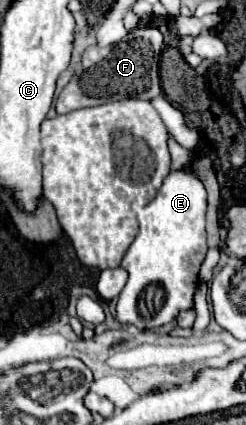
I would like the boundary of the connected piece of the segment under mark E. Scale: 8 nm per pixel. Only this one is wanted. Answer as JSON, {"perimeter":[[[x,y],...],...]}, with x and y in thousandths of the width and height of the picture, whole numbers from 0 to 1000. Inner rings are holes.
{"perimeter":[[[699,402],[650,449],[634,454],[634,464],[618,473],[593,478],[593,487],[561,501],[561,520],[569,520],[569,548],[553,553],[553,562],[537,567],[528,586],[512,591],[504,609],[496,609],[496,628],[520,638],[520,666],[496,680],[488,699],[480,699],[480,736],[472,751],[488,760],[512,765],[545,765],[561,774],[634,774],[659,765],[683,765],[691,755],[715,751],[715,741],[732,732],[764,732],[789,722],[789,689],[797,675],[813,666],[813,628],[837,609],[846,595],[846,572],[837,572],[837,445],[821,435],[821,426],[805,416],[789,416],[772,402]],[[618,666],[650,666],[675,685],[659,718],[642,722],[642,713],[610,713],[577,708],[577,689],[618,671]]]}

